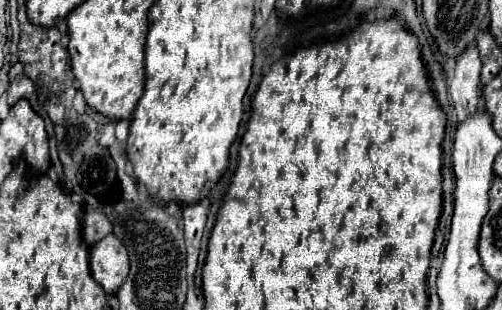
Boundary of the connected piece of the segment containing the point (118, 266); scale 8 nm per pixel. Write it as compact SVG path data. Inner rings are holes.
M115 235L103 237L89 247L89 269L93 279L107 291L115 293L129 273L129 255Z

